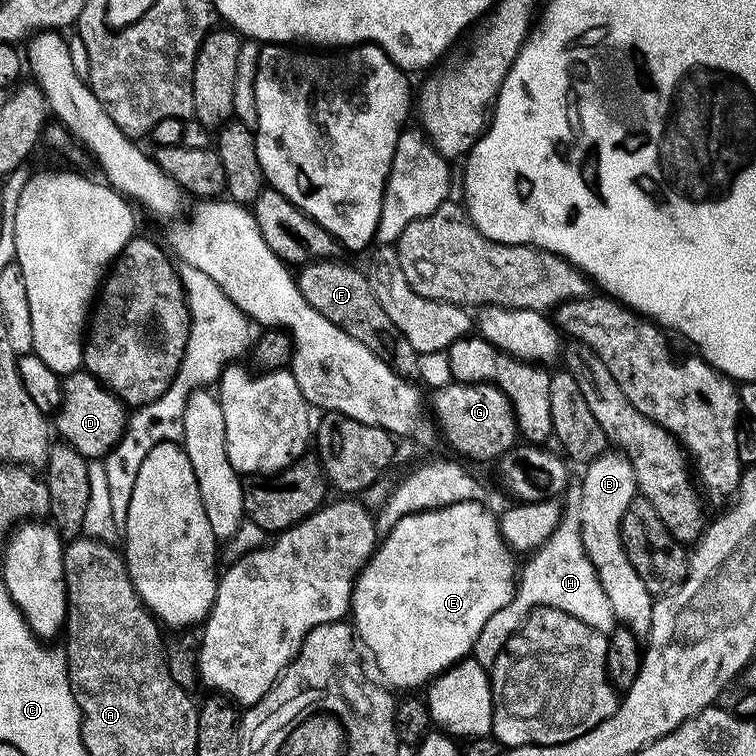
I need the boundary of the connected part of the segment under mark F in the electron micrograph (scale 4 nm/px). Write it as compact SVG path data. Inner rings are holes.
M336 258L314 260L299 269L300 276L298 272L295 281L302 290L302 298L306 298L306 302L310 302L310 306L314 306L322 318L334 322L334 326L346 330L350 338L362 342L362 346L378 354L378 358L382 358L382 362L389 364L398 375L405 378L419 377L420 353L414 350L414 346L410 346L410 342L406 342L398 326L390 322L386 310L378 306L378 298L374 298L370 290L367 275L361 269L359 272L338 261Z

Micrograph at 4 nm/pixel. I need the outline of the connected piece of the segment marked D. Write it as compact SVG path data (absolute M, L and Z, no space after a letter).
M87 370L71 372L63 377L64 393L60 409L54 414L54 428L60 431L59 439L68 443L89 462L99 461L123 438L129 409L104 387Z

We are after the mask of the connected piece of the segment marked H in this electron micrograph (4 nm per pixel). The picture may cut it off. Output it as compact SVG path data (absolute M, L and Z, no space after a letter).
M565 515L554 534L550 534L548 544L551 546L541 547L538 552L541 572L539 603L543 607L557 608L570 614L595 632L611 632L618 621L610 606L610 598L606 598L606 590L602 590L602 582L598 582L598 574L584 552L579 515Z

